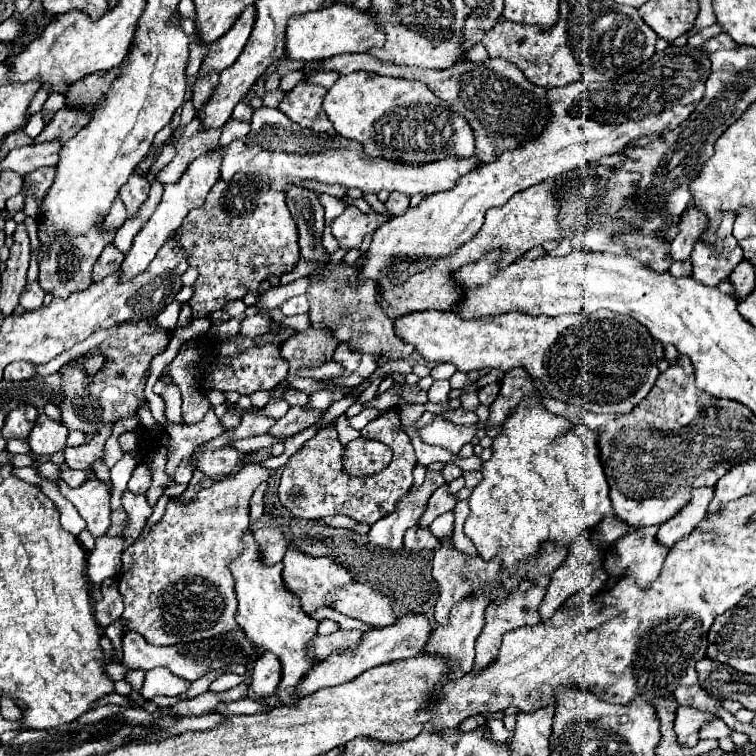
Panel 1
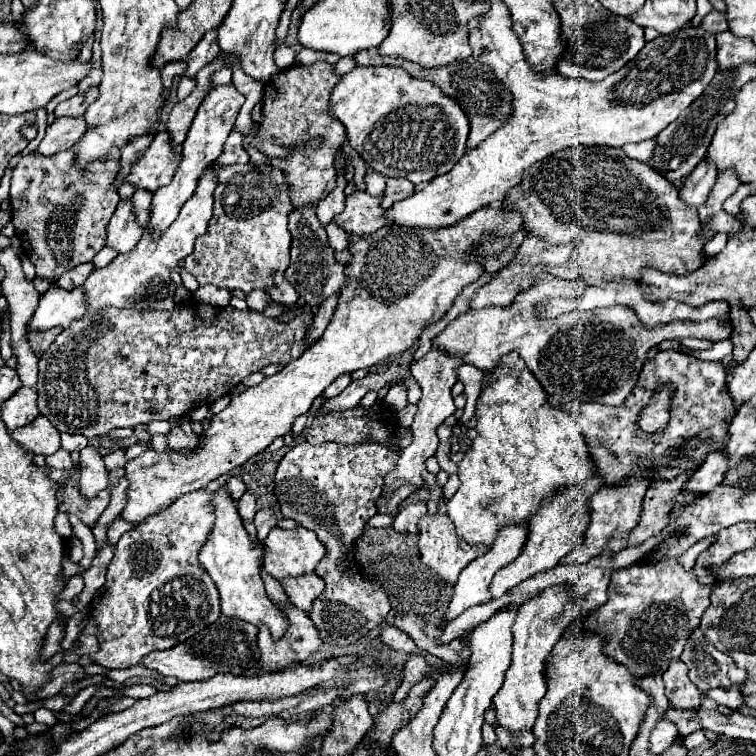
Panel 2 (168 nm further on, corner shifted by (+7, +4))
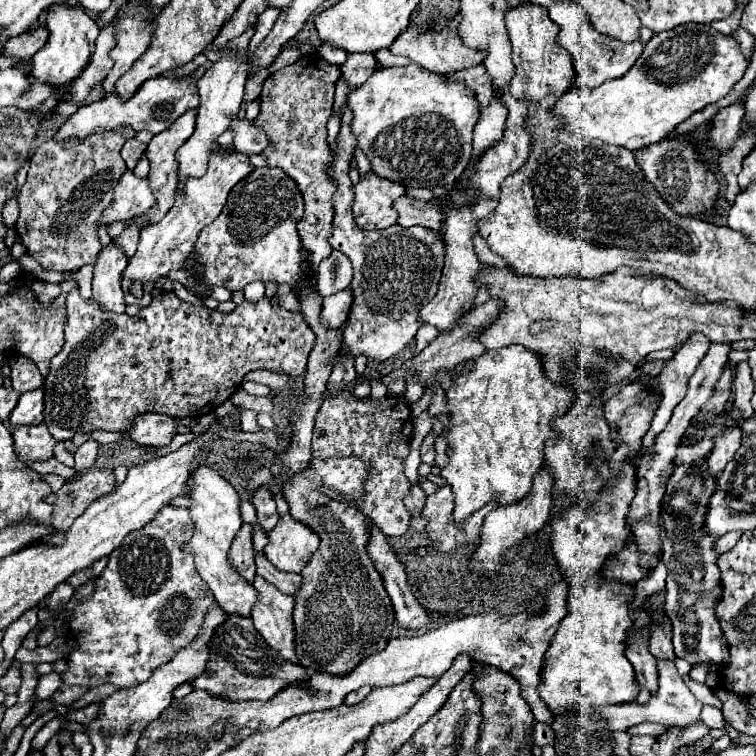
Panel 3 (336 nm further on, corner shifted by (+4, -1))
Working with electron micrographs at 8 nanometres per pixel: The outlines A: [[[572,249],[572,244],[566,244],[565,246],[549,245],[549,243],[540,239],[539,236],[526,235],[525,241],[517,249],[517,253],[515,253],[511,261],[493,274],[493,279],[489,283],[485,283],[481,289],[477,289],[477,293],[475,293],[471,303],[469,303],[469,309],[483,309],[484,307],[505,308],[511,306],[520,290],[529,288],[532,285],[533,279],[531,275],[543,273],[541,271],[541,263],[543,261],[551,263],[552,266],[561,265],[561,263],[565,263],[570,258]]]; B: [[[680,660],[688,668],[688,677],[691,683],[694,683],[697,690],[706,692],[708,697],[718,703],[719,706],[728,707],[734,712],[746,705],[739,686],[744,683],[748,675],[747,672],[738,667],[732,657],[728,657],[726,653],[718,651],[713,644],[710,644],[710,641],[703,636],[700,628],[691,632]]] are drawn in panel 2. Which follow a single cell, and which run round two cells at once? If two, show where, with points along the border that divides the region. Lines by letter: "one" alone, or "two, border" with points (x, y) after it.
A: one
B: two, border (738, 687), (714, 687), (706, 692)

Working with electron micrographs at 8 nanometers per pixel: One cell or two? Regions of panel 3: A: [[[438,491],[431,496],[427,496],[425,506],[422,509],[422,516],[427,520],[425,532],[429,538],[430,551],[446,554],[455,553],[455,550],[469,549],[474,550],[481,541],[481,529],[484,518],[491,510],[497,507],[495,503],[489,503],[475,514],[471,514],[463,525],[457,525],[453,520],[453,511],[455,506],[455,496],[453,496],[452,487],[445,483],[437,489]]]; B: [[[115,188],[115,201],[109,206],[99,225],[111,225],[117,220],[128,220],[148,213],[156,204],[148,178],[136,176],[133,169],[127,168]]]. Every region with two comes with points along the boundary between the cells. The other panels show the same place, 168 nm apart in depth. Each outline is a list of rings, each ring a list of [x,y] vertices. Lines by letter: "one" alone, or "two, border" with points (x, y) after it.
A: one
B: one

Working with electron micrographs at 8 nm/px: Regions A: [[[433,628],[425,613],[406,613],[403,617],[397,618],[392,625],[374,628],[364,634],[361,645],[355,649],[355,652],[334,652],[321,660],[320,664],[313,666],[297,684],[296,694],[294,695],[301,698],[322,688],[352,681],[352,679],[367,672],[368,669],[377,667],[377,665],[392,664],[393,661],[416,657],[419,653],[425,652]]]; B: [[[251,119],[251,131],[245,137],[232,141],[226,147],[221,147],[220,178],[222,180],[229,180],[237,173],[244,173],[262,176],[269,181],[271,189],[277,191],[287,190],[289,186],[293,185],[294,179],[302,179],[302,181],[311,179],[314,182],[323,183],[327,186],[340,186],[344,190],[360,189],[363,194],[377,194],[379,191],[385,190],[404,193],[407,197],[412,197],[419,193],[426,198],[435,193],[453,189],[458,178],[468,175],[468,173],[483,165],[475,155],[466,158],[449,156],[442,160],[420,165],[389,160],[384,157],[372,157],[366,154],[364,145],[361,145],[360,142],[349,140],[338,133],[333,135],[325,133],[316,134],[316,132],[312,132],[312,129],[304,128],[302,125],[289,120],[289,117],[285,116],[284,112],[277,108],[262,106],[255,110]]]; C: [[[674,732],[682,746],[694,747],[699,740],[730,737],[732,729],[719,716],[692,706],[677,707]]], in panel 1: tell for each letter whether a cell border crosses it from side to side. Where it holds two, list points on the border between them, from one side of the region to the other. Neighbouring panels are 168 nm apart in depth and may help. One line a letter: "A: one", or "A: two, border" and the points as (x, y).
A: one
B: one
C: two, border (718, 718), (709, 720), (699, 729), (698, 735), (701, 739)

